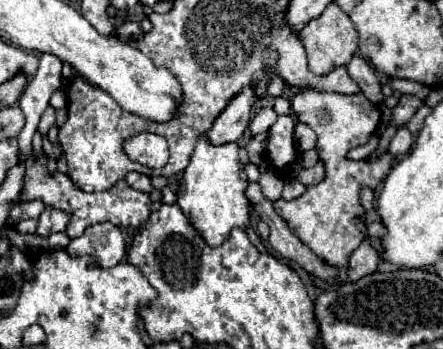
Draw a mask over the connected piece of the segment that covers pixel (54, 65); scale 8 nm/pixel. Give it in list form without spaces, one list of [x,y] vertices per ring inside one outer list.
[[[44,53],[40,57],[38,73],[26,85],[26,89],[18,101],[20,109],[26,115],[26,125],[24,125],[22,133],[18,135],[22,155],[28,155],[32,151],[32,137],[40,123],[40,117],[42,117],[44,109],[48,107],[52,93],[58,91],[60,87],[62,87],[62,61],[52,53]]]

